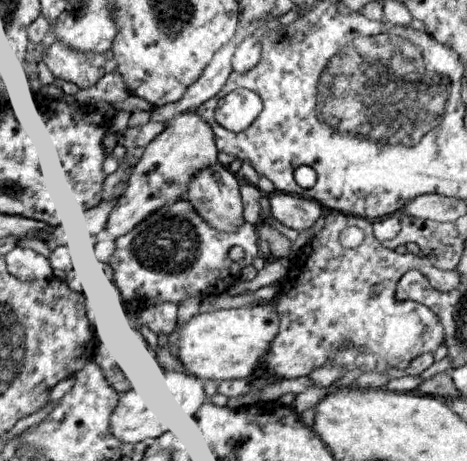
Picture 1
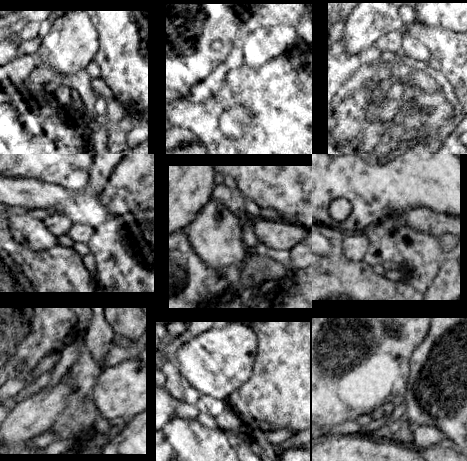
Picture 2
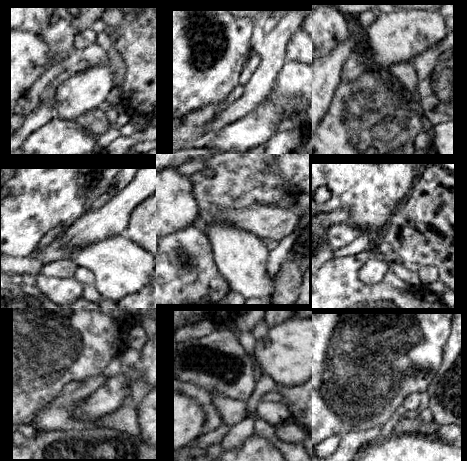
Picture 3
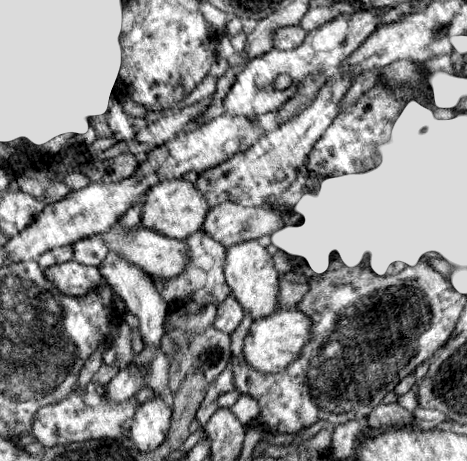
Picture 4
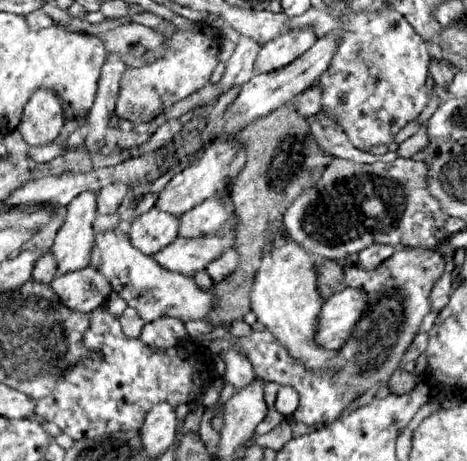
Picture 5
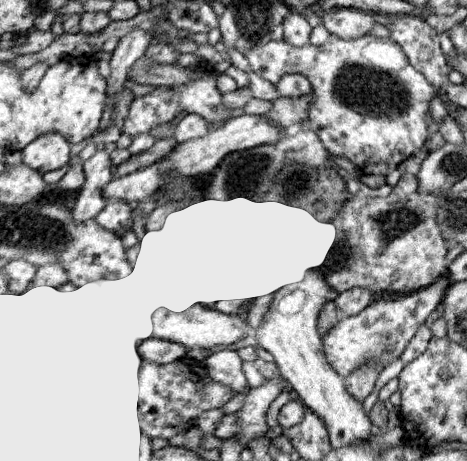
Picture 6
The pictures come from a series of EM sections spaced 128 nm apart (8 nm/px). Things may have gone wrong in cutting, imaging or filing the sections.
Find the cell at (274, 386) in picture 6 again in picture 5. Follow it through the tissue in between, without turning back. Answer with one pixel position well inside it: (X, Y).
(242, 413)

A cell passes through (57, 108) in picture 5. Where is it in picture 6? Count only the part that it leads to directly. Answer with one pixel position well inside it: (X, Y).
(49, 154)

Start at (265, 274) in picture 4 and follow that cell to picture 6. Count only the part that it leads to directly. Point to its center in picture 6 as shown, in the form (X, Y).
(291, 334)

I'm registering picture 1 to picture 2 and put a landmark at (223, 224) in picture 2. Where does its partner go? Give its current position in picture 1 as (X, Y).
(231, 197)

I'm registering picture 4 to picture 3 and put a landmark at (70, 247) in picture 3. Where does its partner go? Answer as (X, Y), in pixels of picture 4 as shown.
(69, 227)

